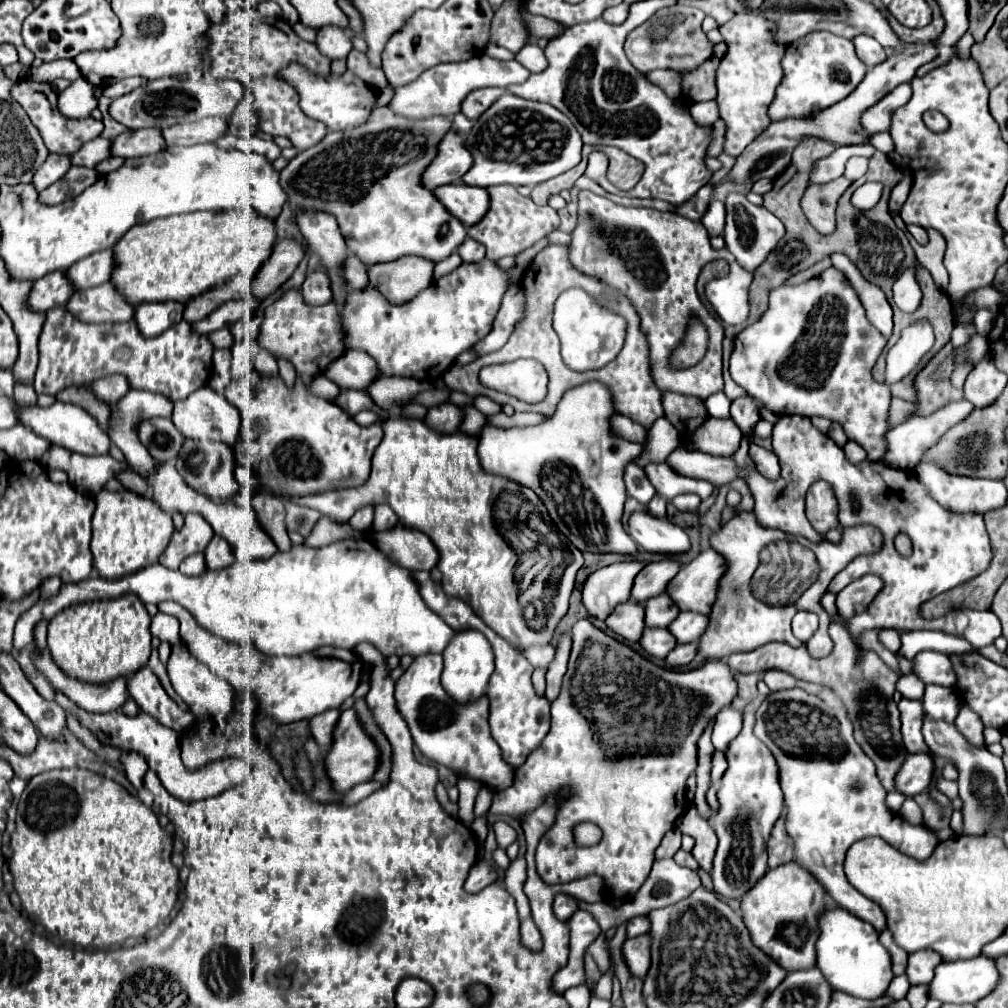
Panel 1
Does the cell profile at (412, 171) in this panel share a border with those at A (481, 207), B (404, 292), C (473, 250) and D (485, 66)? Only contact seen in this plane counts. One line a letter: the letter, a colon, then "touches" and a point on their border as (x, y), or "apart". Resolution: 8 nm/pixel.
A: touches (448, 209)
B: touches (402, 256)
C: touches (462, 242)
D: touches (417, 118)

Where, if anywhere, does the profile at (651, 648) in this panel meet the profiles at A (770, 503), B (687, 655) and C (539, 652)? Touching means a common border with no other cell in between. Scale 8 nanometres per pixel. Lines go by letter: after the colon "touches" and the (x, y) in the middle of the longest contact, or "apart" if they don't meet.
A: apart
B: touches (670, 650)
C: apart

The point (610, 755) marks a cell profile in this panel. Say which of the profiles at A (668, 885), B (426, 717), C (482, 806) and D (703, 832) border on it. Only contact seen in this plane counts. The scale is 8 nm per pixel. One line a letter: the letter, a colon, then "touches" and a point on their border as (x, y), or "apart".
A: touches (644, 880)
B: touches (510, 786)
C: touches (490, 802)
D: touches (682, 814)

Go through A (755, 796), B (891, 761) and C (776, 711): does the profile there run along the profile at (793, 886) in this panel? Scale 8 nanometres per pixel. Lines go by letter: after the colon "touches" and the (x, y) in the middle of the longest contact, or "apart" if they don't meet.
A: touches (753, 885)
B: apart
C: touches (811, 873)

